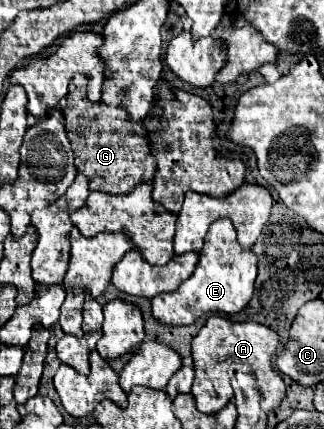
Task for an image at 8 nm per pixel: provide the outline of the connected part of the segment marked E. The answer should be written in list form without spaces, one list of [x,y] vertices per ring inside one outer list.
[[[227,218],[217,220],[211,224],[205,236],[205,246],[199,252],[199,264],[195,272],[175,292],[157,294],[151,300],[153,316],[171,326],[185,326],[193,324],[205,312],[225,312],[225,314],[241,312],[253,296],[255,276],[257,276],[257,256],[253,254],[253,250],[243,248],[237,242],[237,232]]]

